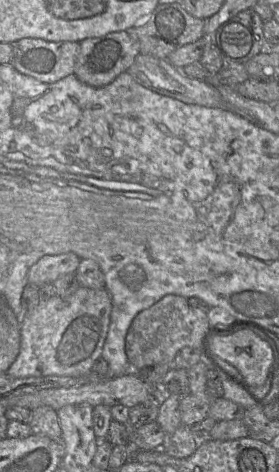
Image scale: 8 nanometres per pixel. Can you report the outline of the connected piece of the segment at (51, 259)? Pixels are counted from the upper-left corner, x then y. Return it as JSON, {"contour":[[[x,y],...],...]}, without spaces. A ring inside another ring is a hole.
{"contour":[[[73,252],[45,255],[30,267],[27,282],[38,286],[53,283],[62,275],[75,273],[81,260]]]}

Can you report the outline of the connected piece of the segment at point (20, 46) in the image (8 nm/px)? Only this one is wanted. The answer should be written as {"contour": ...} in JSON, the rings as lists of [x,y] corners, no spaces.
{"contour":[[[21,39],[13,45],[11,64],[21,74],[44,83],[54,83],[74,75],[80,53],[78,42],[49,42],[42,39]]]}

